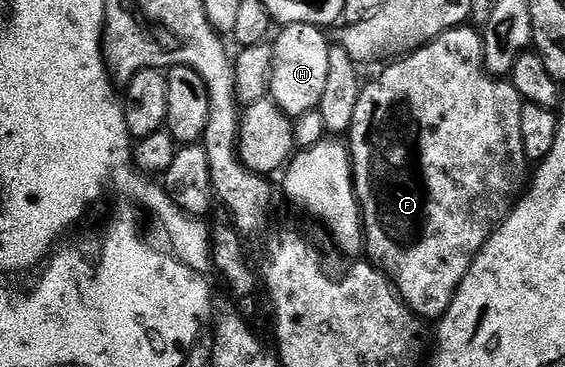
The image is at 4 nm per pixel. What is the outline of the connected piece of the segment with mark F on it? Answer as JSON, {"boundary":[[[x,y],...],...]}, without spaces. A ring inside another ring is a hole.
{"boundary":[[[459,27],[449,29],[431,41],[428,45],[407,53],[387,64],[386,69],[375,81],[366,81],[361,86],[359,102],[356,103],[355,114],[352,115],[351,127],[348,132],[348,152],[350,164],[354,171],[354,194],[358,197],[358,207],[362,211],[362,228],[364,230],[364,249],[374,266],[389,279],[391,285],[402,301],[423,322],[434,323],[448,311],[464,275],[472,267],[476,255],[484,247],[495,229],[505,221],[511,209],[518,204],[528,185],[528,162],[524,151],[524,139],[520,135],[520,111],[523,107],[522,97],[511,85],[509,80],[497,81],[485,73],[488,62],[482,45],[482,37],[477,28]]]}

